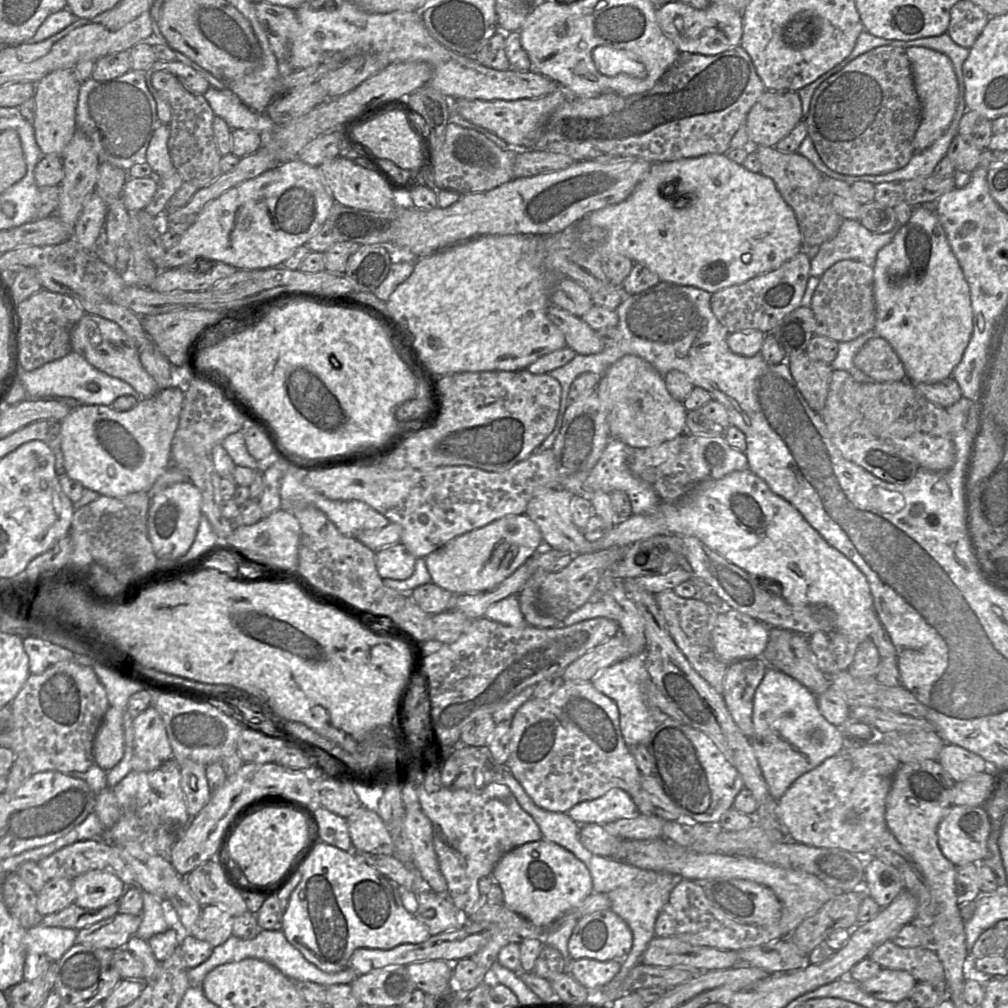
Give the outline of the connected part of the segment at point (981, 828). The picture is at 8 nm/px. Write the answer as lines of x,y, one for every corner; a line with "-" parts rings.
952,805
939,823
938,845
956,867
980,863
987,853
991,834
984,806

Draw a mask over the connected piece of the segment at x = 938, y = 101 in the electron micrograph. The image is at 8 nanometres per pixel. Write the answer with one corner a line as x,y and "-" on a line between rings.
922,46
906,48
906,54
922,106
921,123
913,141
915,153
922,152
945,133
956,112
959,88
952,61
945,54

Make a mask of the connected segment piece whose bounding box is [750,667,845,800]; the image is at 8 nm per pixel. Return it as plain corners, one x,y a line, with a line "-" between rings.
768,667
755,691
752,723
752,748
768,791
775,800
780,799
800,776
838,754
845,744
842,728
828,722
820,713
817,696
773,667

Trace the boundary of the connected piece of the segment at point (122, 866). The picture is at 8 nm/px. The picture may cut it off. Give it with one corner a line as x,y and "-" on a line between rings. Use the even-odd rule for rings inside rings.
101,839
84,840
66,846
38,863
39,867
48,878
74,879
91,870
104,870
117,876
126,886
135,885
134,874
122,858
118,846
107,844

